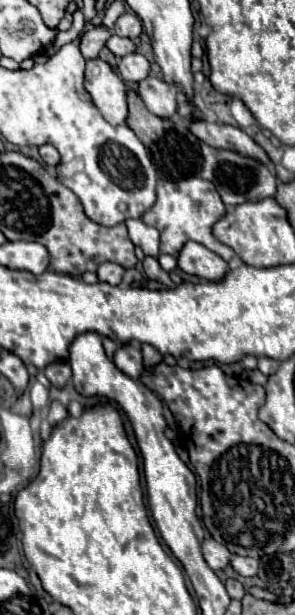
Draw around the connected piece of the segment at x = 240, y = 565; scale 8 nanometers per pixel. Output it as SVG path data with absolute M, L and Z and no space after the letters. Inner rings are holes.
M232 556L232 568L240 574L240 576L256 576L258 572L258 560L256 558L248 558L248 556Z

